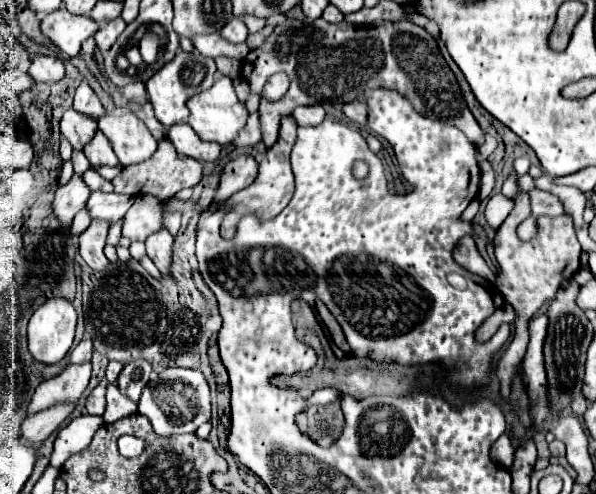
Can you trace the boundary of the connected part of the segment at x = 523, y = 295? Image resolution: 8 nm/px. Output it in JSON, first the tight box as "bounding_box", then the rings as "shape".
{"bounding_box":[494,193,580,391],"shape":[[[528,193],[516,195],[514,199],[516,207],[506,217],[506,221],[500,225],[494,237],[494,255],[500,265],[498,273],[498,289],[502,291],[504,300],[514,307],[516,311],[516,333],[508,349],[504,351],[502,359],[496,365],[496,377],[500,379],[502,389],[510,391],[510,385],[516,377],[516,371],[522,363],[522,357],[528,347],[528,321],[532,315],[536,315],[548,301],[552,301],[560,289],[560,283],[564,279],[570,279],[580,269],[580,243],[576,239],[576,227],[570,215],[558,215],[558,217],[538,217],[538,237],[524,243],[516,237],[516,227],[530,215],[530,197]]]}

